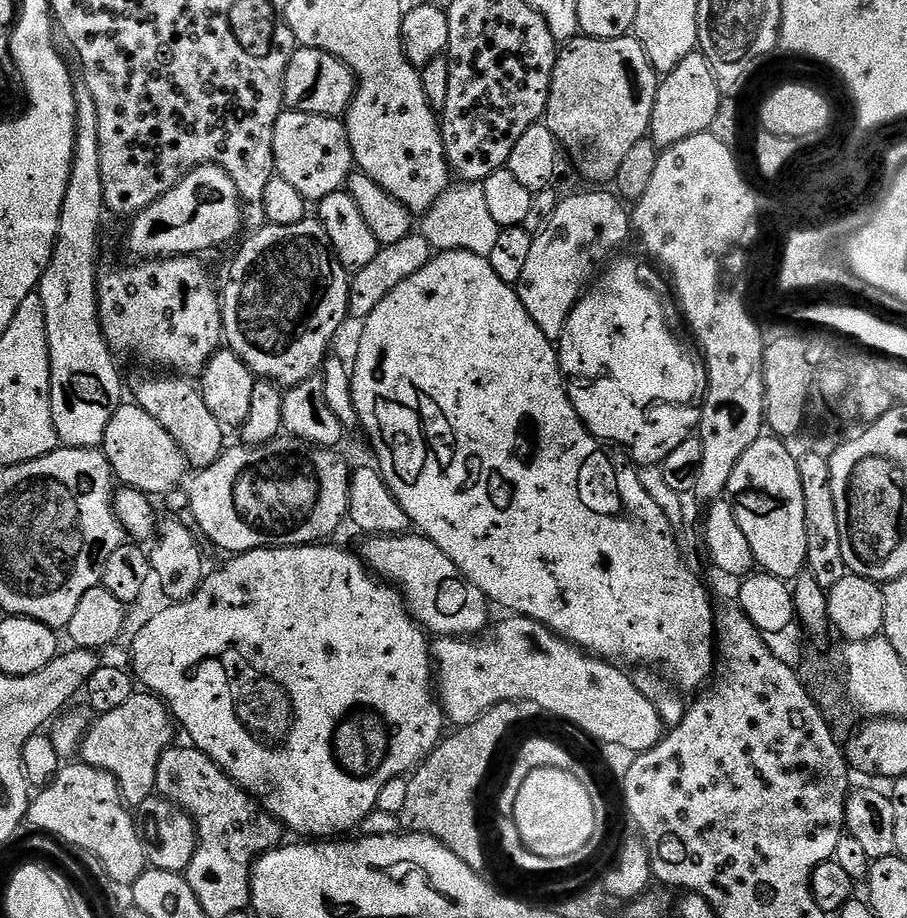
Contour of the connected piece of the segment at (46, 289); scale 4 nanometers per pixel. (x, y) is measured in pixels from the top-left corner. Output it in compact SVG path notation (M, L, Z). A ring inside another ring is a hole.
M80 86L76 90L76 145L72 173L66 186L66 198L62 202L54 254L42 274L38 289L42 298L42 310L46 314L54 430L57 441L66 448L100 448L106 426L110 425L110 420L125 399L124 384L120 381L119 370L116 369L117 357L108 348L100 325L100 307L96 301L96 255L100 252L100 223L104 216L106 217L102 194L102 154L98 154L98 106L94 106L90 90Z

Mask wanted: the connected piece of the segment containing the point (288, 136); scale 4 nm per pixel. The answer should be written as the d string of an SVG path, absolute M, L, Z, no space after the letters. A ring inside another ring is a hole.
M285 110L274 126L276 175L286 178L298 194L309 202L319 202L326 194L341 191L354 171L352 147L343 119Z

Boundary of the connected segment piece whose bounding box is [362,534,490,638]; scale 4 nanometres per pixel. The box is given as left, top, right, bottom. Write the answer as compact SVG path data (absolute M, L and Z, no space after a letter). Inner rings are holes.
M424 535L373 536L365 541L362 551L364 563L379 579L398 589L412 613L412 619L433 637L472 638L489 627L488 597L478 590L478 586L474 586L474 582L464 577L462 570L458 570L458 566L454 566L454 562L450 562L450 558L446 558L446 554L442 554L442 550L438 550L438 546L434 546L434 542L427 540Z

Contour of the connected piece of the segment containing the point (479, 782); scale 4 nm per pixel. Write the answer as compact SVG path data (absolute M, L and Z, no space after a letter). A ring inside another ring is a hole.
M507 700L498 706L494 706L486 714L478 717L473 724L466 724L455 729L456 733L445 735L444 739L437 744L432 753L424 759L420 767L411 773L407 781L408 789L404 792L404 809L399 809L398 815L403 831L408 834L419 834L421 836L432 836L438 842L442 842L470 870L481 874L487 873L488 856L484 853L484 836L480 833L480 824L476 821L476 795L488 776L488 767L500 748L500 743L508 736L508 731L515 724L523 720L532 720L541 715L540 707L529 700Z

